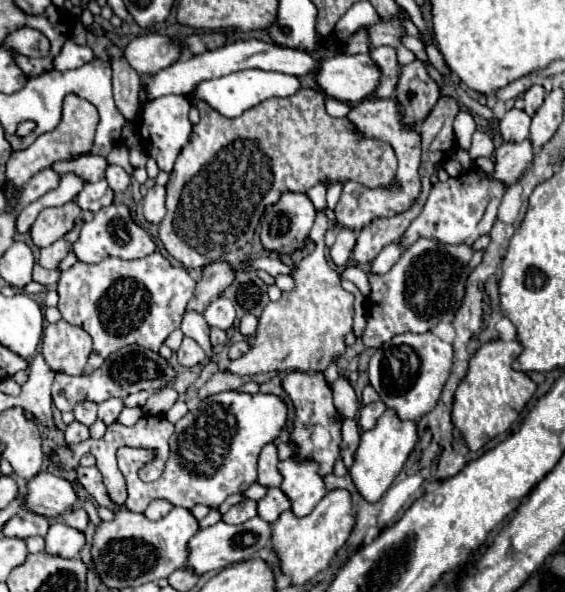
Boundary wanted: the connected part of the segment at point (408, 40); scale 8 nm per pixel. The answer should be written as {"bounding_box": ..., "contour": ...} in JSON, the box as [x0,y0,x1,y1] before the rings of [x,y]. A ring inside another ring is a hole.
{"bounding_box":[402,34,426,62],"contour":[[[406,34],[402,37],[402,43],[408,49],[412,50],[420,60],[424,60],[424,62],[426,62],[426,56],[424,56],[424,44],[422,44],[418,38],[414,38],[414,36]]]}

